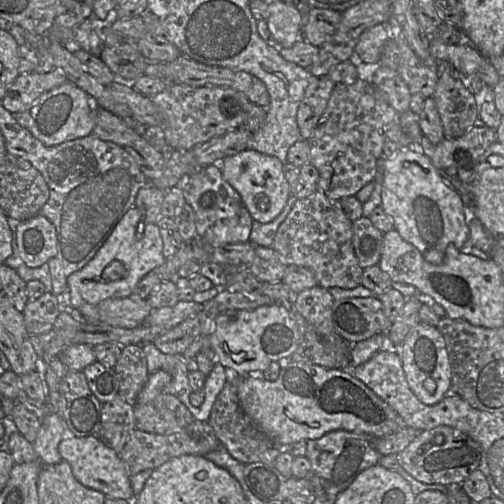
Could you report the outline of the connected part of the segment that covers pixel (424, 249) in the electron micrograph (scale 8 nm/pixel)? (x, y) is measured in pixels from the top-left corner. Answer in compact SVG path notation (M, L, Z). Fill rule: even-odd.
M417 147L401 149L385 160L381 198L381 207L393 219L394 229L431 264L444 262L449 244L460 250L469 239L468 206Z

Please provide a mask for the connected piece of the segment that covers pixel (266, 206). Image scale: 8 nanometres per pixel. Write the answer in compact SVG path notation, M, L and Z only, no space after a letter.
M245 149L234 156L223 159L218 167L224 179L240 194L253 220L269 223L282 212L292 194L283 165L275 156Z

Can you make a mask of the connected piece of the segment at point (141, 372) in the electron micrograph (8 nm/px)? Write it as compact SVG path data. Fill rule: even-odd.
M140 345L122 347L122 352L114 367L119 383L119 395L132 406L148 381L147 360Z

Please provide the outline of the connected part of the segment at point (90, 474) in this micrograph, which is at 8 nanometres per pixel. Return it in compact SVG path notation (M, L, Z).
M68 436L61 441L59 452L62 459L70 464L75 478L82 485L103 493L106 498L134 499L131 476L126 465L120 454L117 454L101 438Z

